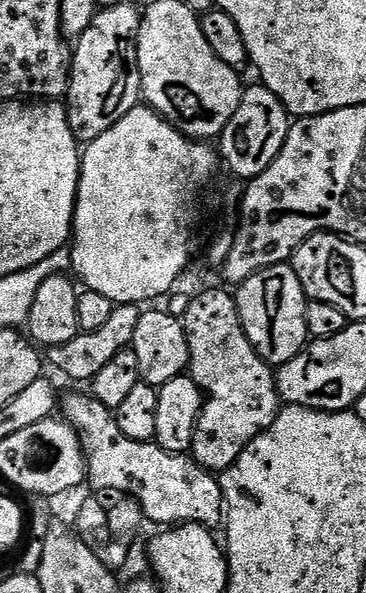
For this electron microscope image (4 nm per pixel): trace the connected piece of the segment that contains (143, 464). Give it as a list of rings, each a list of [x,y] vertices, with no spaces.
[[[76,392],[73,396],[63,397],[62,400],[63,419],[78,434],[80,445],[84,451],[86,461],[86,480],[93,484],[95,491],[100,494],[104,492],[116,492],[125,497],[135,500],[141,511],[143,519],[150,522],[153,520],[160,526],[175,526],[177,524],[202,524],[206,528],[219,529],[218,526],[226,516],[224,507],[224,491],[220,489],[220,481],[207,468],[197,464],[191,455],[182,452],[168,452],[155,442],[134,442],[134,438],[126,438],[122,430],[118,430],[116,413],[111,408],[102,406],[102,402],[93,400],[91,395]]]

